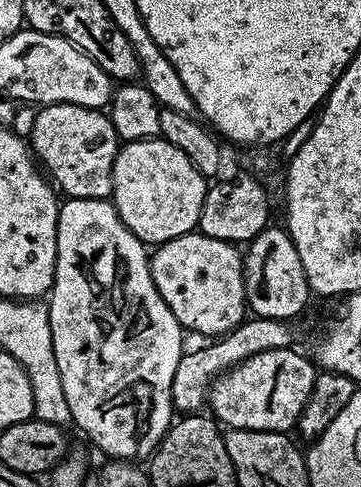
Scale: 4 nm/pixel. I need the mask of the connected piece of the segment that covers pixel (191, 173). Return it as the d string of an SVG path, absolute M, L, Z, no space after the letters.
M146 138L123 142L113 162L113 188L110 201L121 216L125 228L144 244L168 242L192 233L199 225L208 179L181 152L164 138Z

